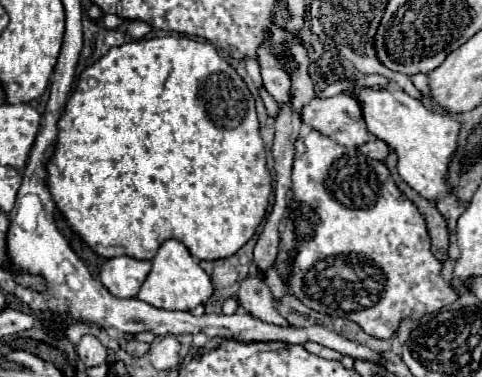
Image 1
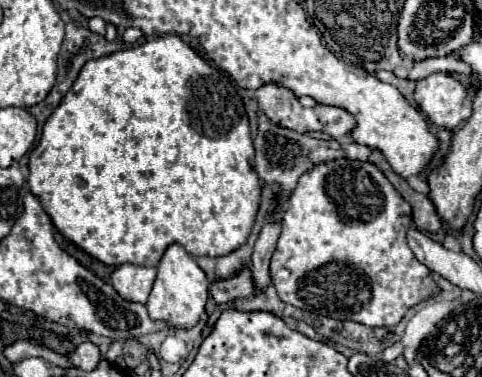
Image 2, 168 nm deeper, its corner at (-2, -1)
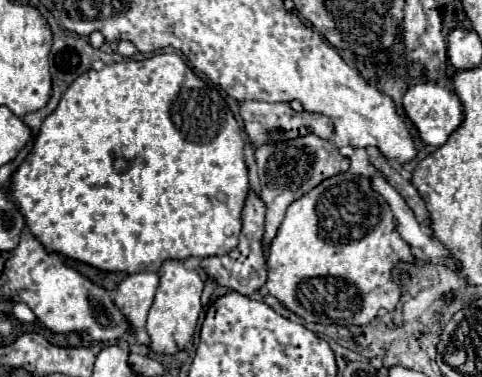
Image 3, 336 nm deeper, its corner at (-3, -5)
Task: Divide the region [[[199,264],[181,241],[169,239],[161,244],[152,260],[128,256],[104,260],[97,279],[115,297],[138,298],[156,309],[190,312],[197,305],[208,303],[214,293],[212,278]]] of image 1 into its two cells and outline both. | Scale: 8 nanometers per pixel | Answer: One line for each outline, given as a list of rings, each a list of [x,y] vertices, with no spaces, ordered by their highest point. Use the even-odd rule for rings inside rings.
[[[169,239],[163,242],[152,259],[152,268],[141,285],[137,298],[156,309],[169,311],[190,312],[197,305],[205,305],[214,293],[214,288],[212,278],[199,264],[181,241]]]
[[[128,256],[112,257],[104,260],[97,279],[115,297],[137,298],[151,268],[152,260],[138,260]]]

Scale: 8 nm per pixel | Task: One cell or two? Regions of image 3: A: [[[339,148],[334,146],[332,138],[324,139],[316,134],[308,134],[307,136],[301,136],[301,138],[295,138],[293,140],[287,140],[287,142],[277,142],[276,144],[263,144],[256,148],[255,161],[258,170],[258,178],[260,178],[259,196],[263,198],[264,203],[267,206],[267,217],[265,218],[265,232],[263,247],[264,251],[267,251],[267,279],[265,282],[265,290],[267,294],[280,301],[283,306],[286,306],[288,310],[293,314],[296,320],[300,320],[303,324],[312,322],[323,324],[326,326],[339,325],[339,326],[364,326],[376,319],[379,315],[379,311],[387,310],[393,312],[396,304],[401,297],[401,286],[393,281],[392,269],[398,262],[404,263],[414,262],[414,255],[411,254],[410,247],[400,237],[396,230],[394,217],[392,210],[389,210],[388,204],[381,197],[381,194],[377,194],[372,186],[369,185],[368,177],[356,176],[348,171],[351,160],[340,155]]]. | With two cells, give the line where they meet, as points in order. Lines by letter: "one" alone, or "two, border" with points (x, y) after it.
A: two, border (347, 171), (327, 177), (298, 197), (285, 210), (268, 245), (268, 251)

